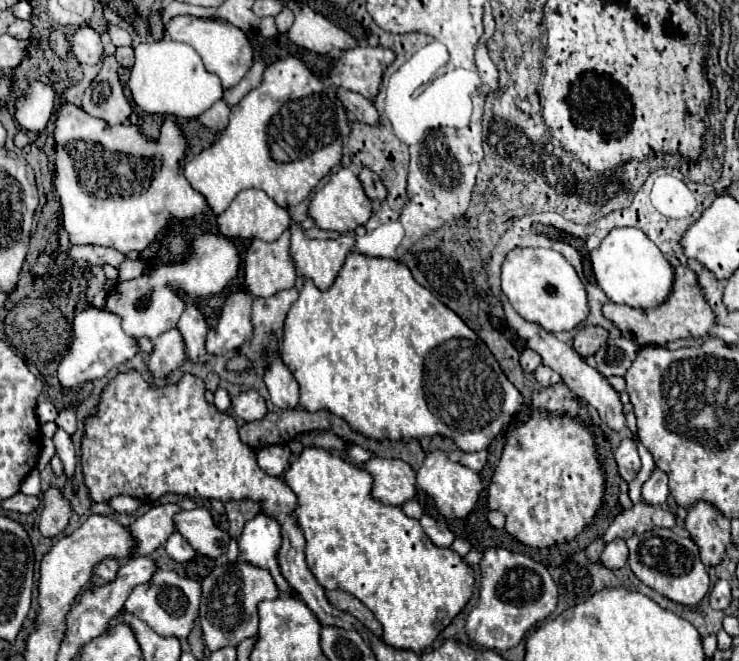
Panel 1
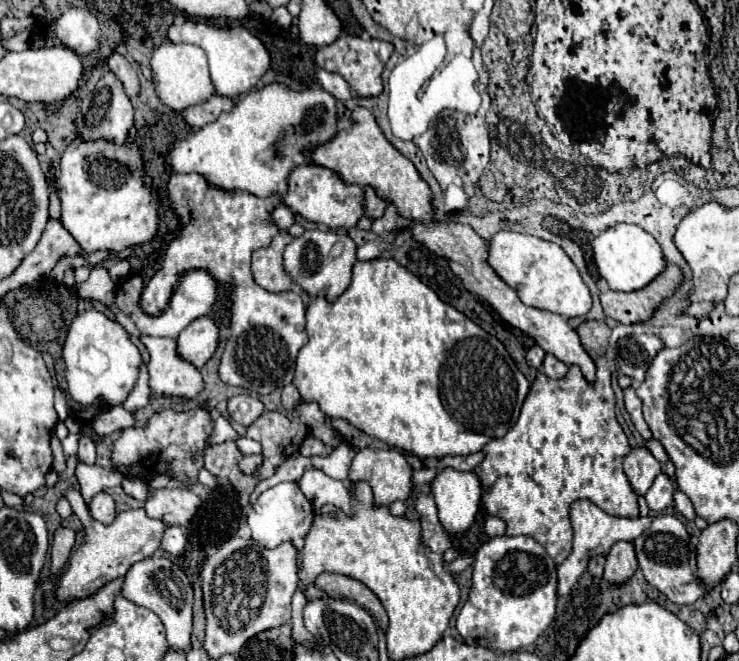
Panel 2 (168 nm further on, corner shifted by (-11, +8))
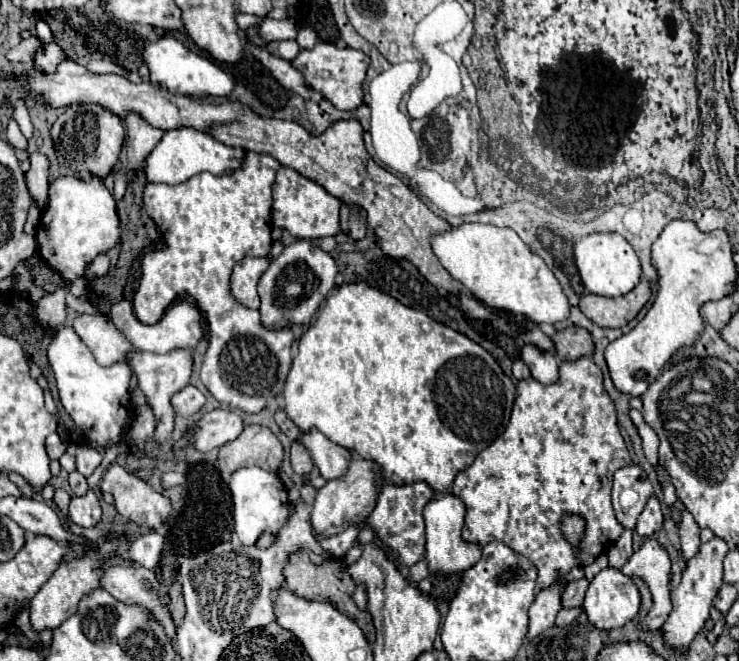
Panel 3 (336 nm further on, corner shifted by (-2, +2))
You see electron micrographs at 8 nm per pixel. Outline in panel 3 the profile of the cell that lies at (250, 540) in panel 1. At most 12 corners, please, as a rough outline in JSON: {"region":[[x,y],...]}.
{"region":[[258,466],[232,474],[234,532],[256,544],[290,514],[286,488]]}

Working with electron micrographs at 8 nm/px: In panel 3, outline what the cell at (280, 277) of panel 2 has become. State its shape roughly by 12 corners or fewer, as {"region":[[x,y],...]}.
{"region":[[268,258],[234,266],[230,292],[246,308],[260,306],[256,284]]}

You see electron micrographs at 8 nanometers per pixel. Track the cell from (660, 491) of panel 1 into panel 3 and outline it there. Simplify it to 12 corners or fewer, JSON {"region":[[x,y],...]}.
{"region":[[652,496],[638,516],[636,534],[652,538],[664,524],[660,502]]}

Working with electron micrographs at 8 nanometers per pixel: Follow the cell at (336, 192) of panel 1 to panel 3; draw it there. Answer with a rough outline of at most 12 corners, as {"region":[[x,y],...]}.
{"region":[[282,166],[272,226],[294,238],[336,236],[340,200]]}

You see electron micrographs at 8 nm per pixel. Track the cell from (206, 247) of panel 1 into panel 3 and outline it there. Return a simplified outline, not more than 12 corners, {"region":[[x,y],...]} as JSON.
{"region":[[128,300],[110,310],[138,350],[194,350],[202,338],[200,310],[172,304],[160,322],[142,324]]}

